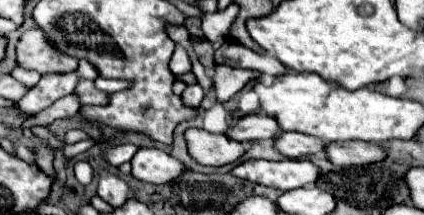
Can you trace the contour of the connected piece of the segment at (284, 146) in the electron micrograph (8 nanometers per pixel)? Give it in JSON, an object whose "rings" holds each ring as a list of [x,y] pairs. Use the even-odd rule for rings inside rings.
{"rings":[[[283,132],[283,134],[277,134],[277,138],[273,140],[273,146],[285,158],[305,158],[307,154],[321,152],[325,148],[325,142],[319,138],[307,138],[305,134]]]}

